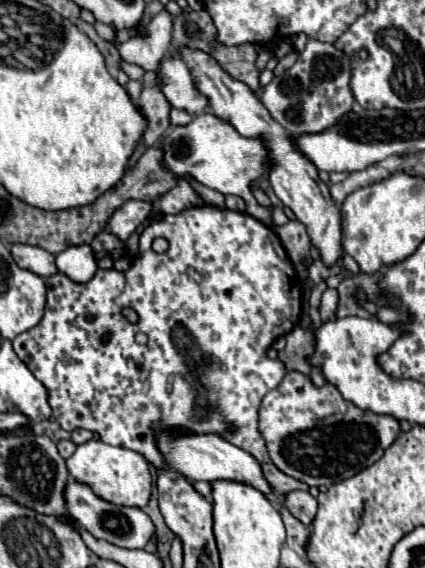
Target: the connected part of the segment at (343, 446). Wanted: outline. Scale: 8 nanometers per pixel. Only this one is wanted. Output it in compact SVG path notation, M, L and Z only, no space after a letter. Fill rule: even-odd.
M289 372L285 380L265 394L259 408L259 432L267 442L271 462L309 486L331 486L375 464L397 438L399 422L347 402L333 384L315 386L307 374Z

